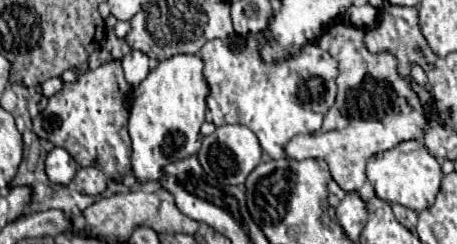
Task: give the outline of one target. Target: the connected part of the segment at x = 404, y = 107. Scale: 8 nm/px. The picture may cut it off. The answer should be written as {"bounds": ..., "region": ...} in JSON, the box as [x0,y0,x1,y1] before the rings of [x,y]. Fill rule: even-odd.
{"bounds":[285,22,425,192],"region":[[[337,22],[321,40],[319,48],[329,52],[339,62],[337,100],[325,114],[323,128],[313,134],[299,134],[285,146],[285,156],[291,160],[321,158],[327,162],[331,178],[345,192],[357,192],[365,184],[365,164],[377,154],[397,146],[403,140],[421,140],[421,128],[425,124],[423,110],[411,108],[409,100],[417,100],[415,92],[397,76],[397,60],[383,54],[367,52],[363,44],[363,30]]]}

